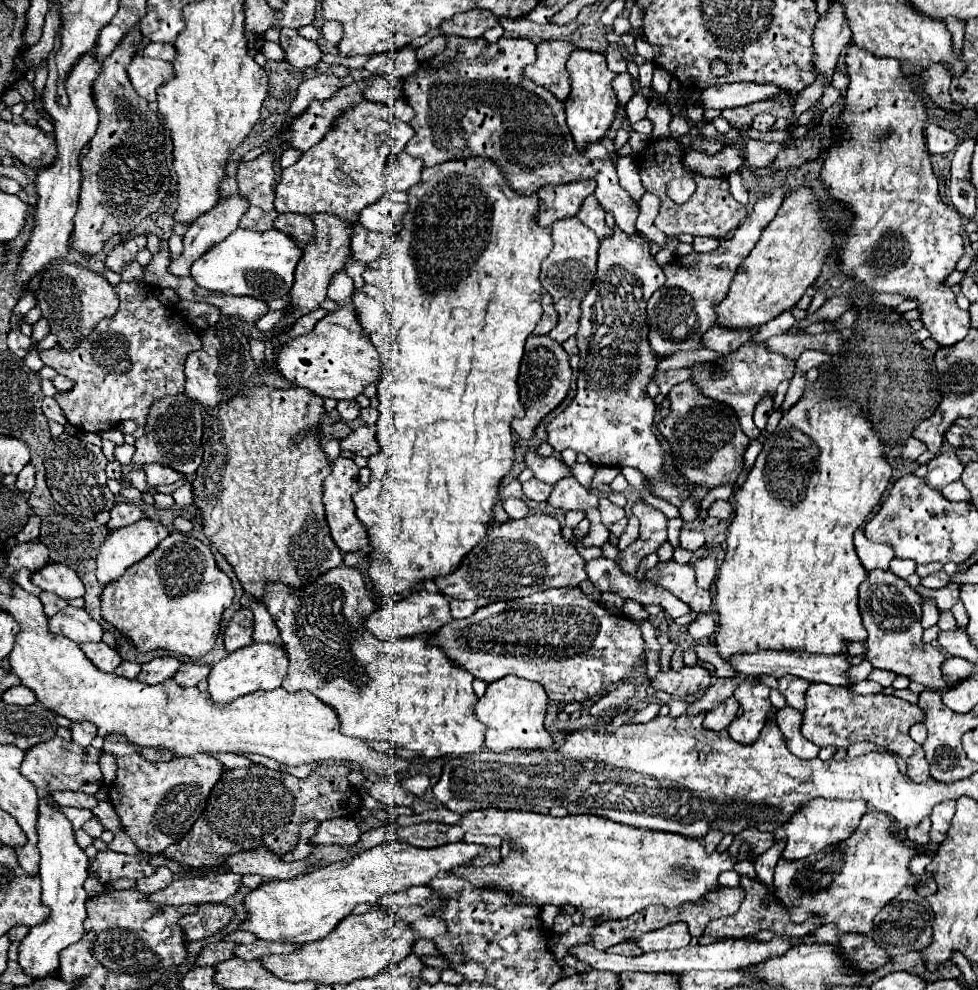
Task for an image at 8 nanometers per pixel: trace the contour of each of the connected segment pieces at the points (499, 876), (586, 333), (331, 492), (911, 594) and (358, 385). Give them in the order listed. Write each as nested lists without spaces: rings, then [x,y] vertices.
[[[495,808],[467,812],[457,826],[455,824],[443,824],[443,822],[423,822],[423,824],[413,824],[413,826],[387,824],[387,826],[363,832],[357,844],[361,846],[361,850],[365,850],[365,848],[377,846],[381,842],[397,840],[397,836],[399,836],[399,840],[409,842],[413,846],[435,848],[435,846],[441,846],[445,842],[459,842],[465,832],[499,834],[503,840],[507,840],[511,844],[511,852],[497,866],[487,866],[481,870],[473,870],[469,866],[463,866],[463,868],[455,868],[453,870],[455,874],[465,876],[475,886],[503,888],[505,892],[511,892],[517,902],[537,904],[540,907],[549,904],[549,902],[555,906],[571,904],[585,914],[585,922],[581,926],[573,926],[571,930],[567,930],[565,934],[560,936],[560,940],[553,950],[555,960],[567,956],[571,946],[587,944],[589,934],[591,934],[589,928],[593,926],[593,922],[597,918],[605,918],[605,920],[627,918],[627,916],[631,916],[631,914],[635,914],[635,912],[639,912],[651,904],[667,906],[667,908],[675,908],[675,906],[685,904],[685,902],[699,904],[699,900],[705,900],[709,892],[719,888],[719,874],[721,872],[733,870],[733,866],[741,860],[753,860],[749,844],[741,844],[737,856],[731,856],[729,850],[723,850],[723,852],[713,850],[709,854],[709,852],[705,852],[703,838],[687,838],[687,836],[679,836],[675,832],[655,832],[655,830],[635,828],[635,826],[619,824],[619,822],[613,822],[613,820],[607,820],[601,816],[579,814],[579,816],[557,818],[551,814],[535,814],[535,812],[527,812],[527,810],[503,812],[503,810],[495,810]]]
[[[619,226],[613,228],[613,236],[603,238],[599,246],[597,258],[597,274],[595,284],[581,300],[581,322],[575,334],[579,346],[579,378],[577,378],[577,392],[571,404],[557,414],[547,424],[547,442],[557,450],[563,452],[571,448],[575,452],[583,452],[589,456],[589,462],[595,466],[633,466],[645,474],[647,480],[653,484],[653,494],[669,500],[681,510],[681,518],[685,522],[693,522],[697,518],[697,506],[691,498],[687,498],[685,490],[673,486],[671,480],[663,476],[663,450],[651,430],[655,418],[655,402],[647,394],[647,384],[655,374],[659,356],[653,352],[647,340],[647,300],[653,292],[665,284],[665,274],[661,266],[651,256],[649,240],[643,236],[629,236]]]
[[[337,456],[331,464],[331,474],[325,478],[325,484],[323,484],[323,488],[325,488],[323,504],[325,504],[327,524],[331,528],[331,538],[345,552],[355,552],[355,550],[369,548],[367,530],[363,528],[363,524],[359,524],[359,518],[355,516],[355,504],[351,500],[351,496],[357,490],[361,490],[367,482],[369,482],[369,468],[359,468],[351,458]]]
[[[875,570],[867,574],[867,580],[859,586],[859,610],[869,632],[869,638],[863,642],[867,650],[865,658],[875,668],[909,676],[927,690],[943,690],[947,688],[941,674],[941,662],[945,656],[935,646],[923,642],[921,600],[923,598],[907,584],[907,580],[889,570]]]
[[[349,306],[327,314],[315,328],[299,338],[293,338],[277,354],[277,366],[283,376],[297,386],[311,390],[323,398],[353,400],[363,388],[379,378],[379,352],[363,332]]]

